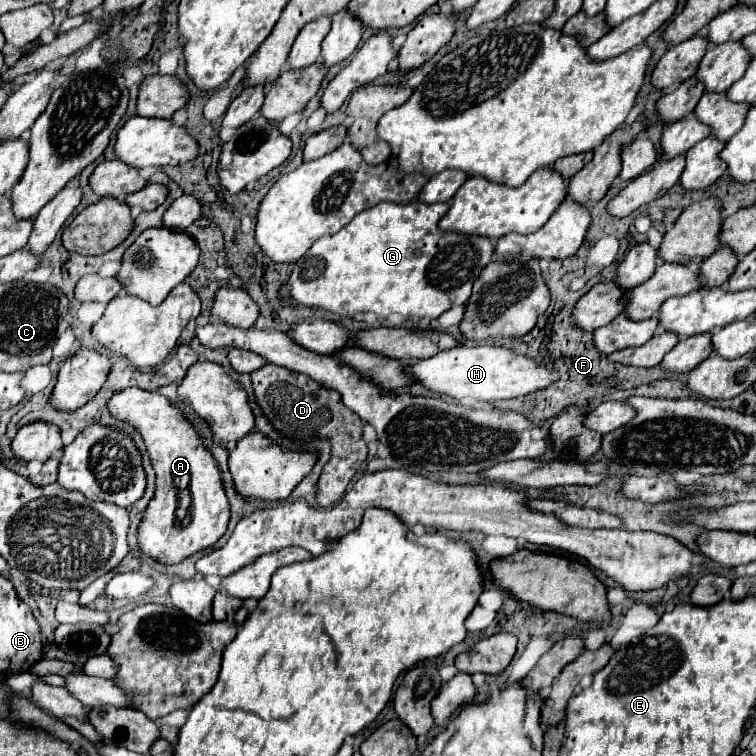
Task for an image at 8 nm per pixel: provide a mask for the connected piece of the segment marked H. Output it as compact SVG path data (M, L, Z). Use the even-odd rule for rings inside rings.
M479 345L479 347L455 347L449 351L441 351L439 355L433 355L431 359L415 361L413 367L405 367L407 373L413 373L413 377L423 383L427 389L447 395L455 401L461 401L465 397L473 397L477 401L491 401L491 399L511 399L535 393L539 389L549 387L559 379L559 373L535 363L531 357L523 357L513 353L505 347L493 347L493 345Z

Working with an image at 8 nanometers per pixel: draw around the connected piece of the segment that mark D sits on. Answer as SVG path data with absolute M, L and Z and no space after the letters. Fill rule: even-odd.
M267 363L259 371L251 373L251 381L255 387L257 403L261 405L265 417L275 425L283 435L303 439L303 437L329 437L331 439L331 461L325 465L317 483L317 501L327 507L333 505L343 493L353 475L361 469L367 459L367 445L363 441L363 425L361 417L347 409L341 401L341 395L335 389L327 389L321 383L315 383L309 377L303 377L295 371L287 371L285 367Z

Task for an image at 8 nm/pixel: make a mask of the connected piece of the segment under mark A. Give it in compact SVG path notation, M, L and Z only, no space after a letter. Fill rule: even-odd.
M137 387L111 397L109 411L117 419L125 419L137 427L145 439L145 445L149 447L149 455L157 473L155 497L151 499L139 525L141 551L165 565L173 565L197 551L215 545L227 531L231 511L217 461L201 439L197 427L191 425L181 407L171 403L167 397ZM179 495L191 497L189 507L181 515Z

